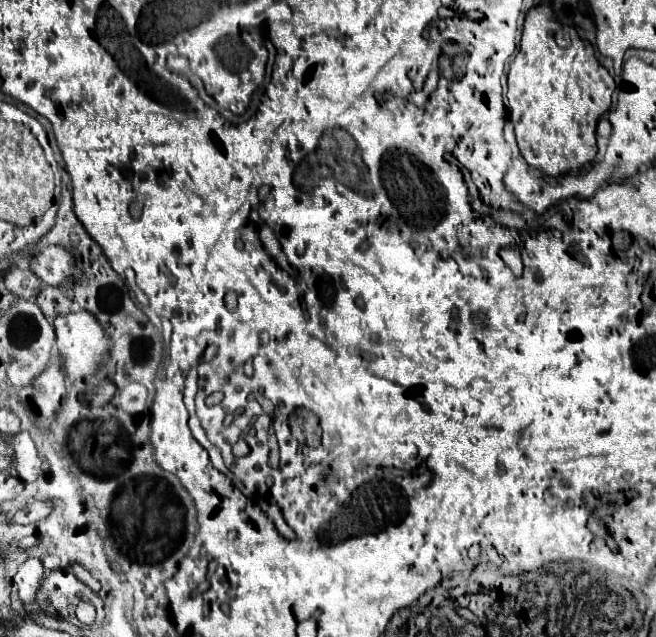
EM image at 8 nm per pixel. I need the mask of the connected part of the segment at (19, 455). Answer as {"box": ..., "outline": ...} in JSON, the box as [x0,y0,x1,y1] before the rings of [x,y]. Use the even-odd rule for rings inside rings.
{"box":[10,431,42,483],"outline":[[[22,431],[14,439],[10,439],[10,445],[16,453],[16,471],[18,471],[20,481],[24,481],[24,483],[36,481],[40,475],[42,461],[38,457],[38,449],[36,449],[30,433]]]}

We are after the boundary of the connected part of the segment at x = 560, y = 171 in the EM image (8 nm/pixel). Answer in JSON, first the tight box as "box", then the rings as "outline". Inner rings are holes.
{"box":[508,5,616,177],"outline":[[[550,5],[534,7],[526,21],[520,51],[508,71],[510,121],[514,123],[520,155],[546,177],[562,177],[576,173],[596,159],[596,127],[612,105],[616,83],[612,75],[598,63],[594,47],[576,35],[574,27],[562,27],[554,19]],[[566,29],[570,45],[560,47],[554,31]]]}

